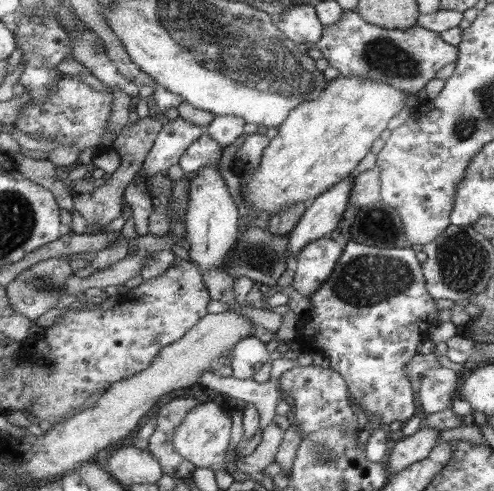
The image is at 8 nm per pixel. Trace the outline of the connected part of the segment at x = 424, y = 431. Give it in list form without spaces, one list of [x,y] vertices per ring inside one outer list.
[[[422,425],[413,435],[396,437],[396,443],[389,453],[389,467],[392,475],[425,459],[431,449],[439,444],[439,430]]]

